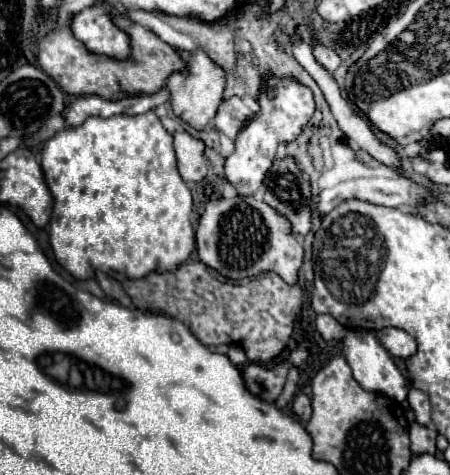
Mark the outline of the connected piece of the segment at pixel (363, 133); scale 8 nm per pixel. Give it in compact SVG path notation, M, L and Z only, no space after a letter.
M294 42L292 44L292 54L294 54L294 58L304 66L304 70L316 80L316 84L320 86L320 90L324 92L324 98L326 98L326 102L330 104L330 110L332 110L332 114L334 114L334 118L336 118L336 122L338 122L338 126L340 126L340 130L344 132L344 136L346 136L346 140L348 140L348 144L350 146L354 146L354 148L364 148L366 152L370 152L376 160L380 160L382 164L386 164L386 166L392 166L392 168L398 168L400 166L400 162L398 162L398 156L396 156L396 152L390 148L390 146L384 146L376 136L374 136L374 132L372 132L372 128L370 128L370 124L364 120L364 118L360 118L350 106L348 106L348 102L340 96L340 90L338 90L338 86L336 86L336 82L334 82L334 78L332 78L332 74L328 74L316 60L314 60L314 56L312 56L312 48L306 44L306 42Z

